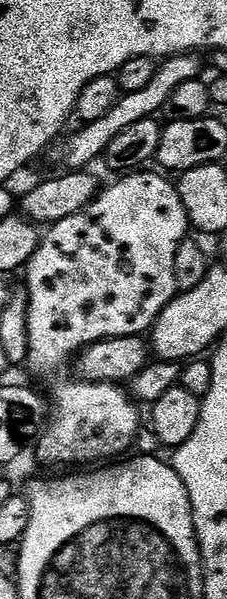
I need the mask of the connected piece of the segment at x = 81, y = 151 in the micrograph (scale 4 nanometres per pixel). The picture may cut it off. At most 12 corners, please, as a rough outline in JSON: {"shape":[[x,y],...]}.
{"shape":[[196,52],[157,65],[139,92],[63,139],[68,170],[103,159],[114,136],[159,115],[174,88],[200,78]]}

